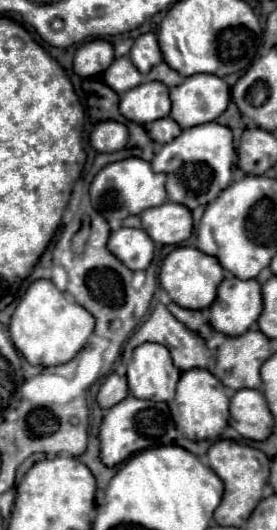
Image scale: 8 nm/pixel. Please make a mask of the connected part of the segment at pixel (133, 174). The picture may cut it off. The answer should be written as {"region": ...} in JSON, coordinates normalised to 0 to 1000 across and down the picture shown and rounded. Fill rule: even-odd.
{"region":[[[466,296],[466,300],[379,311],[343,330],[343,338],[321,353],[321,368],[329,368],[329,383],[336,383],[343,398],[365,402],[379,417],[408,417],[408,413],[444,417],[473,406],[502,406],[509,398],[523,398],[538,391],[567,391],[603,379],[596,330],[552,326],[552,319],[531,304],[516,304],[502,296]]]}

